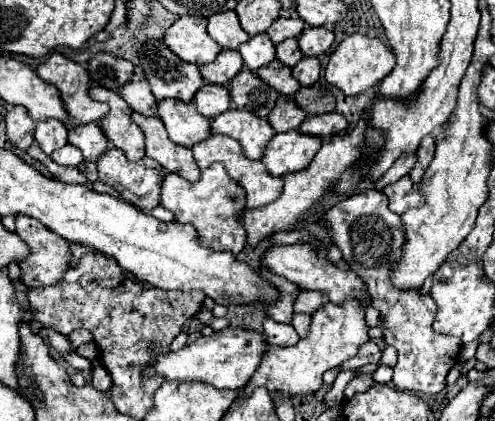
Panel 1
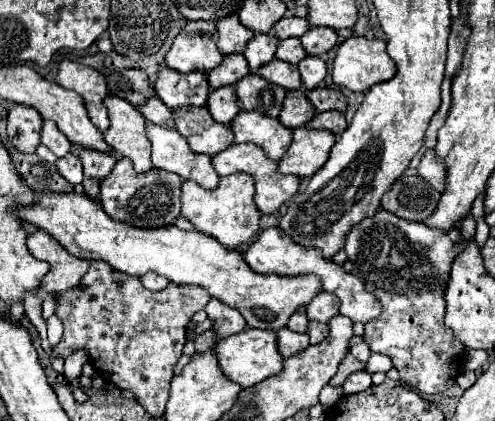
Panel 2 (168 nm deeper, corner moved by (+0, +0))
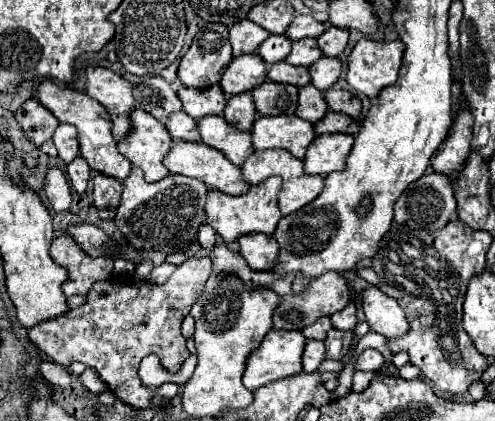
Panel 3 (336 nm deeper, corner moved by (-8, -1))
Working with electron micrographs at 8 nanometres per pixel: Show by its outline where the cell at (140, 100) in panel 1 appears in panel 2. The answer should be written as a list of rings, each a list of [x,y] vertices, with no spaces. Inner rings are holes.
[[[148,99],[148,103],[144,103],[144,107],[138,109],[142,113],[144,119],[148,119],[154,125],[166,127],[166,129],[174,129],[174,119],[172,119],[172,111],[160,101],[160,99]]]

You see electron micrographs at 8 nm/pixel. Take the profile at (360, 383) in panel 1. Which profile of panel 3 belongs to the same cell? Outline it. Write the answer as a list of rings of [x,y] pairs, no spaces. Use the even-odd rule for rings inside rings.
[[[356,372],[356,374],[354,374],[354,380],[352,380],[352,390],[354,390],[354,392],[364,392],[364,390],[370,386],[374,374],[376,374],[376,372]]]

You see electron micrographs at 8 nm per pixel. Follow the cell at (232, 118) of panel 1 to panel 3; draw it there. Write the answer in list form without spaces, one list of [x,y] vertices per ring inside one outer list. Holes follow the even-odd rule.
[[[296,114],[290,116],[258,116],[252,126],[254,150],[284,148],[296,158],[304,158],[308,142],[316,136],[314,126]]]

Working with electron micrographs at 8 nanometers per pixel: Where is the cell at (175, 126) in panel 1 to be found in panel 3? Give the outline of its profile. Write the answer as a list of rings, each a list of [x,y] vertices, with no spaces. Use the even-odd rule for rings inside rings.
[[[204,116],[196,122],[200,140],[220,152],[232,162],[232,164],[244,164],[244,160],[254,152],[250,132],[242,132],[238,128],[232,128],[224,118],[220,116]]]

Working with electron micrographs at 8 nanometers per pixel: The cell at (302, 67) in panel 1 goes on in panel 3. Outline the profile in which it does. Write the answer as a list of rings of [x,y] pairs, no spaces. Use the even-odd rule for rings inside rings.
[[[322,56],[322,58],[316,60],[308,70],[310,70],[312,84],[314,84],[318,90],[326,92],[326,90],[338,80],[340,70],[342,70],[342,64],[340,64],[338,58],[326,58],[326,56]]]

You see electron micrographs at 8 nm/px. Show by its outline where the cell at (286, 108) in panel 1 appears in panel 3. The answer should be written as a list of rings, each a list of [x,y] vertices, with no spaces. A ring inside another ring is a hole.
[[[312,84],[304,86],[298,90],[298,108],[296,108],[296,116],[316,124],[324,114],[328,112],[328,104],[324,100],[324,94],[314,88]]]

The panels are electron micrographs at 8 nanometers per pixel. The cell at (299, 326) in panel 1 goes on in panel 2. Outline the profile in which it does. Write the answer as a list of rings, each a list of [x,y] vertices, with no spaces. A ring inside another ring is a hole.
[[[310,321],[310,325],[308,325],[308,337],[310,337],[312,345],[322,343],[322,339],[328,337],[328,325],[326,323],[318,323],[318,321]]]

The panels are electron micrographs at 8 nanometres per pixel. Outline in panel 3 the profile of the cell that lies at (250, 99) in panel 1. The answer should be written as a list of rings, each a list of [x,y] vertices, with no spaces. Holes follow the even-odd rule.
[[[262,82],[252,90],[254,104],[258,114],[262,116],[278,116],[278,114],[294,114],[298,88],[290,84],[276,84],[276,82]]]

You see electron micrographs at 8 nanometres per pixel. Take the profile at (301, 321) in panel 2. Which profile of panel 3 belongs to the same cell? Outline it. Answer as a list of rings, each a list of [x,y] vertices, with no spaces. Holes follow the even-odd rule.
[[[322,316],[322,318],[320,318],[320,320],[316,320],[314,324],[306,326],[306,328],[302,330],[302,334],[304,334],[306,338],[316,338],[316,340],[324,340],[324,336],[326,336],[328,328],[332,328],[332,324],[330,324],[330,318],[328,318],[328,316]]]

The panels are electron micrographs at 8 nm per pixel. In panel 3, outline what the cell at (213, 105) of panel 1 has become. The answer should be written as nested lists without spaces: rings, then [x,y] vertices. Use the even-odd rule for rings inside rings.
[[[250,92],[232,96],[224,108],[224,118],[240,130],[250,130],[254,124],[254,116],[256,116],[256,108]]]

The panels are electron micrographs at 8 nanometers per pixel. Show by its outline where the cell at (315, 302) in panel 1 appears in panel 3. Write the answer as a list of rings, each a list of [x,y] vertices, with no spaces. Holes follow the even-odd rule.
[[[348,302],[344,310],[334,312],[330,316],[330,322],[338,330],[354,330],[354,326],[356,326],[356,304]]]

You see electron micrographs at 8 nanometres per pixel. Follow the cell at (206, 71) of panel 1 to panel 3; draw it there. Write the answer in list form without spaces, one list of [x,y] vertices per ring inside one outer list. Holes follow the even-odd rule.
[[[244,54],[230,62],[220,80],[220,86],[228,96],[250,92],[266,80],[266,74],[268,66],[264,60],[260,60],[258,54]]]

